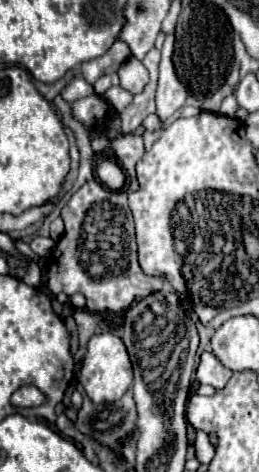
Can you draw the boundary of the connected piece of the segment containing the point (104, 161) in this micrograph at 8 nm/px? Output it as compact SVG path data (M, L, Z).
M100 158L96 164L96 176L102 184L106 184L110 190L120 190L124 186L124 172L116 162L110 158Z

